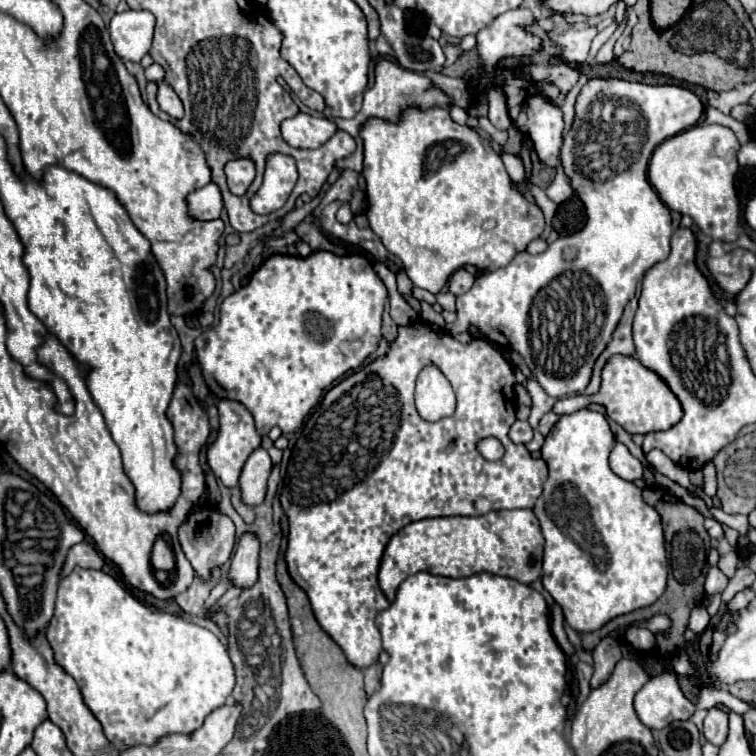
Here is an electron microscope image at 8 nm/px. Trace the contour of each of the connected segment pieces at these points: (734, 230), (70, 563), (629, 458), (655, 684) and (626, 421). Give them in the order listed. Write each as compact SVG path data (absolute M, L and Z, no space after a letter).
M696 124L668 140L664 140L656 150L654 150L650 164L648 166L648 179L650 184L656 188L658 196L662 202L680 214L692 216L692 220L698 224L698 228L708 234L714 240L722 242L732 242L738 238L741 231L740 204L734 188L734 176L739 171L738 150L740 142L736 134L730 128L724 128L720 124Z
M80 542L68 550L68 556L66 556L66 562L62 568L62 578L68 576L68 572L72 572L72 568L76 568L76 566L100 570L104 566L104 556L100 556L92 544Z
M616 442L612 454L610 454L610 468L624 480L636 482L642 478L642 464L638 458L634 458L628 448L620 442Z
M666 670L650 678L634 698L638 718L650 728L660 730L676 720L688 720L696 706L682 694L678 676Z
M610 356L602 368L602 386L592 402L604 404L608 416L618 422L630 434L648 434L656 430L666 430L682 418L682 404L676 400L676 394L652 372L644 368L638 358L632 356Z

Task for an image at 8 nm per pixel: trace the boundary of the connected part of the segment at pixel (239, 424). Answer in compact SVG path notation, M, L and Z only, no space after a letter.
M222 400L218 404L218 412L220 412L220 430L218 430L218 438L210 444L208 448L208 466L212 468L212 472L222 480L224 486L234 488L238 484L240 478L240 470L246 462L246 458L260 448L260 434L254 428L254 418L252 414L244 408L244 404L234 402L234 400Z

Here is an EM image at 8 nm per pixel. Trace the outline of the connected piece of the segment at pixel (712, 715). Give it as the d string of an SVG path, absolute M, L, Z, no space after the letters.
M710 708L703 726L704 738L716 746L722 746L722 742L726 740L726 734L728 734L728 712L724 712L720 708Z

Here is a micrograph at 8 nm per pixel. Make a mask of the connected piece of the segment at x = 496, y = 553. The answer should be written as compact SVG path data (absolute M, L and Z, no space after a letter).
M498 510L498 512L488 512L484 516L424 518L418 522L410 522L408 526L404 526L400 532L396 532L390 538L380 562L378 582L384 596L390 600L390 604L396 598L398 584L416 572L430 572L430 574L448 576L448 578L464 578L476 572L488 572L488 574L514 578L522 584L530 584L536 578L540 578L542 550L544 550L544 538L540 534L540 526L532 510Z

